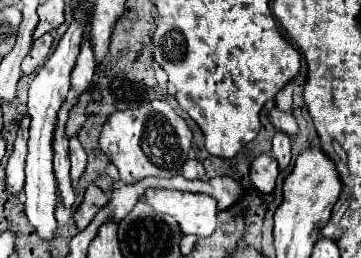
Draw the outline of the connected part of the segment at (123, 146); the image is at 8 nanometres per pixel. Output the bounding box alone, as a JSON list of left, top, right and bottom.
[98,99,204,185]

